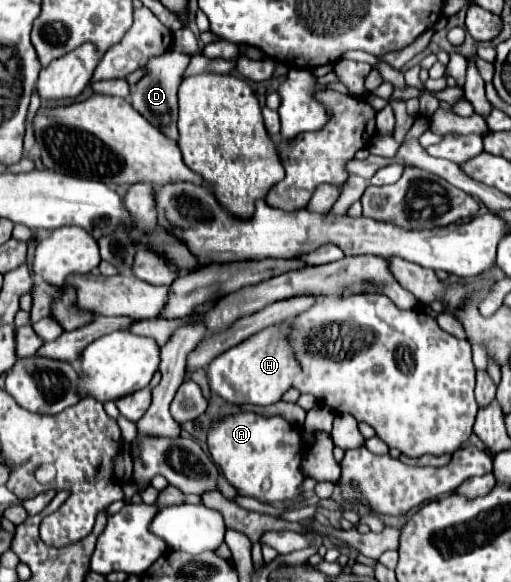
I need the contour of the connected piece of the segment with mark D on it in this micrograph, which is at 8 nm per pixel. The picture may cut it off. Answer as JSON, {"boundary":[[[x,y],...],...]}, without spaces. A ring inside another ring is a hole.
{"boundary":[[[165,51],[161,55],[155,55],[153,59],[149,59],[149,63],[143,67],[147,73],[133,85],[131,91],[131,105],[159,131],[163,131],[167,137],[177,139],[177,87],[183,81],[183,73],[189,65],[189,55],[179,53],[179,51]]]}

